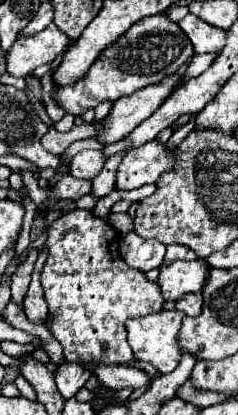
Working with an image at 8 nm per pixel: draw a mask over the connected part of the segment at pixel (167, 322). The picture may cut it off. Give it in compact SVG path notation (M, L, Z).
M162 310L162 312L154 312L148 316L138 316L138 318L128 318L126 320L126 332L128 332L128 344L132 346L132 352L138 360L150 362L152 366L156 366L162 374L172 372L178 362L180 362L180 350L178 350L178 330L182 324L184 312L180 310Z

